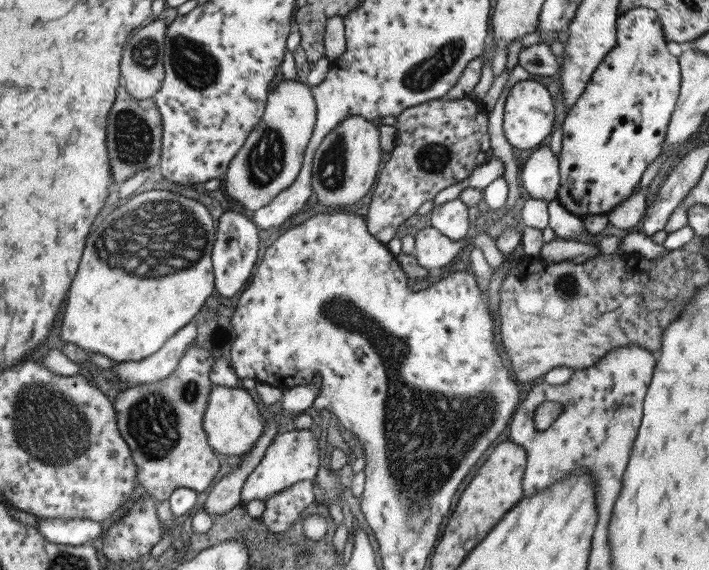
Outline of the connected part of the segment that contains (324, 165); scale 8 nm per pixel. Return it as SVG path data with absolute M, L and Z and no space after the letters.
M350 115L340 121L316 149L313 160L313 192L330 211L356 204L370 193L382 162L380 129L362 115Z

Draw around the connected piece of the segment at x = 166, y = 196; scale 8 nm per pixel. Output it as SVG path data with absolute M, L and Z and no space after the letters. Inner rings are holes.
M161 188L160 190L150 190L150 192L144 192L144 194L138 194L138 196L134 195L124 206L120 206L120 208L116 208L112 214L108 214L108 216L104 218L104 222L98 224L96 230L92 230L90 236L88 236L88 244L86 244L86 250L84 250L84 256L82 256L78 274L74 276L72 286L68 289L68 302L66 302L66 310L64 310L62 322L60 322L60 324L62 324L62 326L60 326L60 336L62 336L62 340L78 345L80 348L87 351L88 354L90 354L90 352L104 354L104 356L108 356L108 358L118 362L138 362L158 352L171 336L174 336L176 332L193 320L198 312L205 306L208 298L210 298L210 294L214 292L215 280L211 258L215 236L216 232L214 230L212 215L210 215L206 206L203 206L197 200L185 198L184 196L168 192Z

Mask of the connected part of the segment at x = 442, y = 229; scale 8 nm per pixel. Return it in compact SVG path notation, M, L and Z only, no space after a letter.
M459 198L435 206L430 214L432 227L436 228L444 237L452 241L460 241L470 232L472 215L470 208Z

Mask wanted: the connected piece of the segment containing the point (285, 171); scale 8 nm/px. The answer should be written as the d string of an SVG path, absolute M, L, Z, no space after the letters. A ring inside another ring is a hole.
M303 76L300 79L281 80L276 89L268 92L264 114L258 126L250 132L244 146L240 148L241 151L234 156L227 172L220 178L226 188L226 194L254 214L260 208L270 205L270 202L285 188L292 187L302 170L305 150L314 132L317 116L317 106L311 87L304 84Z

